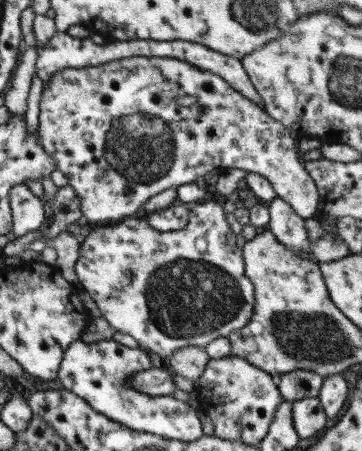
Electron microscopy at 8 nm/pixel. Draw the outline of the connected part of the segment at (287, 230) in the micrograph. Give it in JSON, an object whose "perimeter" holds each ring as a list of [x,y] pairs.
{"perimeter":[[[275,197],[268,208],[270,212],[269,231],[273,233],[273,236],[281,244],[285,244],[285,248],[297,252],[309,262],[318,262],[311,253],[305,219],[299,216],[293,207],[281,197]]]}

